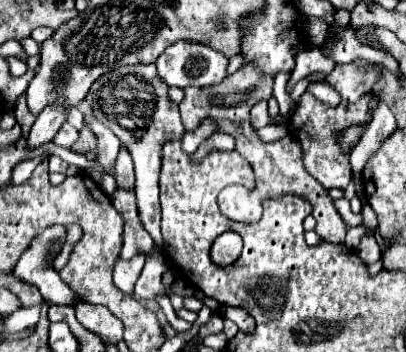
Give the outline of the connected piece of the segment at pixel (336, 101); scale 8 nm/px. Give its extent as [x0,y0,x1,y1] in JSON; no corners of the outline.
[307,84,341,108]

